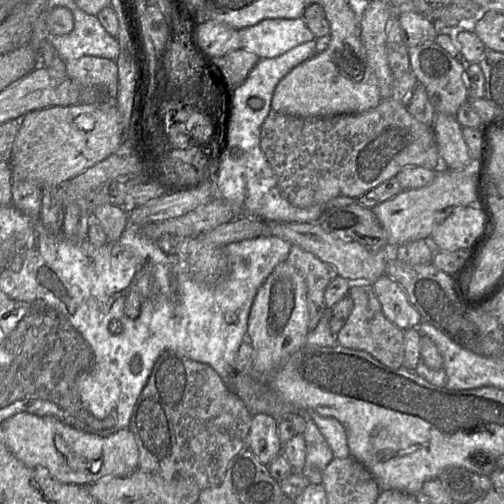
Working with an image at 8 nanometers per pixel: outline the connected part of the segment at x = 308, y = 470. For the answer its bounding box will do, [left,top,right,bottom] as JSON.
[300,412,334,484]

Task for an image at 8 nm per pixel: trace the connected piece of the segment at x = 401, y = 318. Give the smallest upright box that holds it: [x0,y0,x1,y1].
[372,273,421,331]

